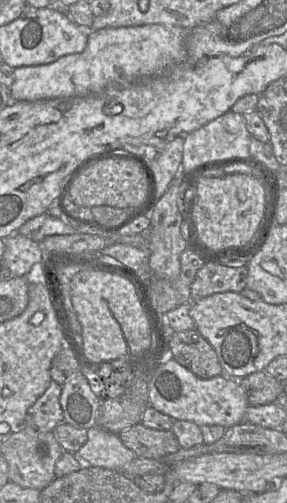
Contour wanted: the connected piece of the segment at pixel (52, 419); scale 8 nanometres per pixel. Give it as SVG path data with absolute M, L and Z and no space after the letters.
M51 380L44 394L27 410L25 426L36 431L54 431L64 421L60 404L62 385Z

